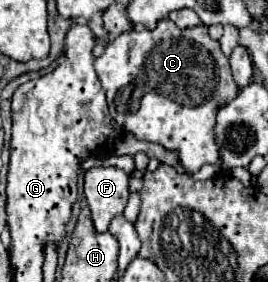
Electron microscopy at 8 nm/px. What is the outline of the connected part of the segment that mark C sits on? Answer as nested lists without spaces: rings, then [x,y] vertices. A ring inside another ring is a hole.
[[[161,19],[155,29],[133,29],[113,39],[101,57],[95,59],[97,77],[107,91],[111,117],[127,131],[125,111],[133,109],[133,101],[141,99],[145,91],[155,91],[185,107],[197,107],[213,99],[213,105],[227,105],[239,93],[233,81],[229,59],[223,55],[217,41],[207,35],[207,27],[199,25],[181,31],[171,19]],[[213,49],[213,63],[211,63]]]

